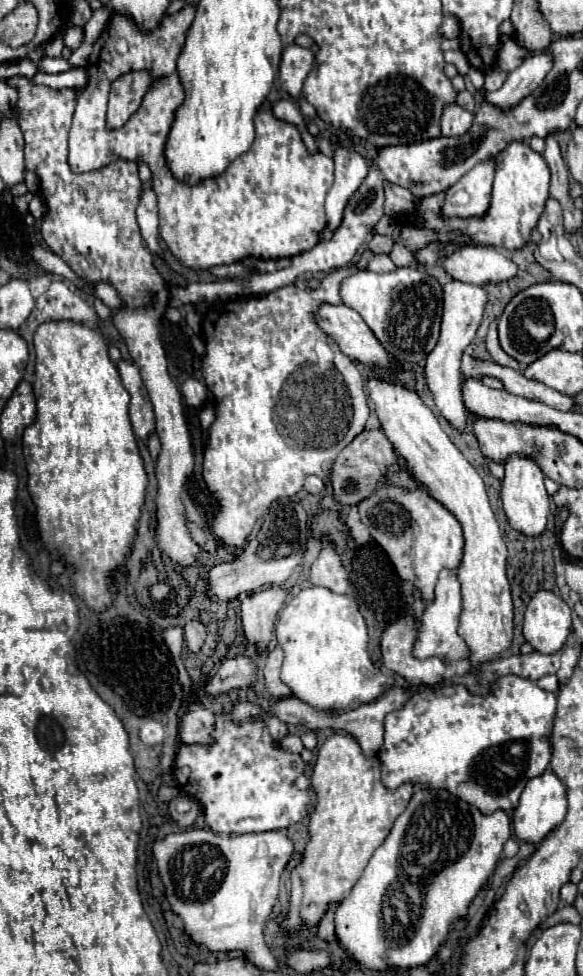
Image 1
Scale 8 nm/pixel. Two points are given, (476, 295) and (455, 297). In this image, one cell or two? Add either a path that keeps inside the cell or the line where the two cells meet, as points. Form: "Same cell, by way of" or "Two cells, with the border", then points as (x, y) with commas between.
Same cell, by way of (476, 298), (466, 291)

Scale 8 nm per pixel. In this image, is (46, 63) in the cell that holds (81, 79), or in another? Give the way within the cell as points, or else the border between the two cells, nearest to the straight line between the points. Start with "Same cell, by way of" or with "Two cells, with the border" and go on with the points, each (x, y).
Two cells, with the border (40, 71), (46, 72), (47, 74), (60, 74), (61, 72), (68, 72), (73, 68)

